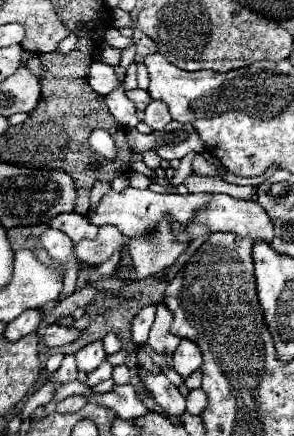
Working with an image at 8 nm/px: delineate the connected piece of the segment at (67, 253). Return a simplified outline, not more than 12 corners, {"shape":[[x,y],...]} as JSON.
{"shape":[[47,229],[41,243],[64,266],[61,298],[75,292],[77,259],[71,241],[57,229]]}

